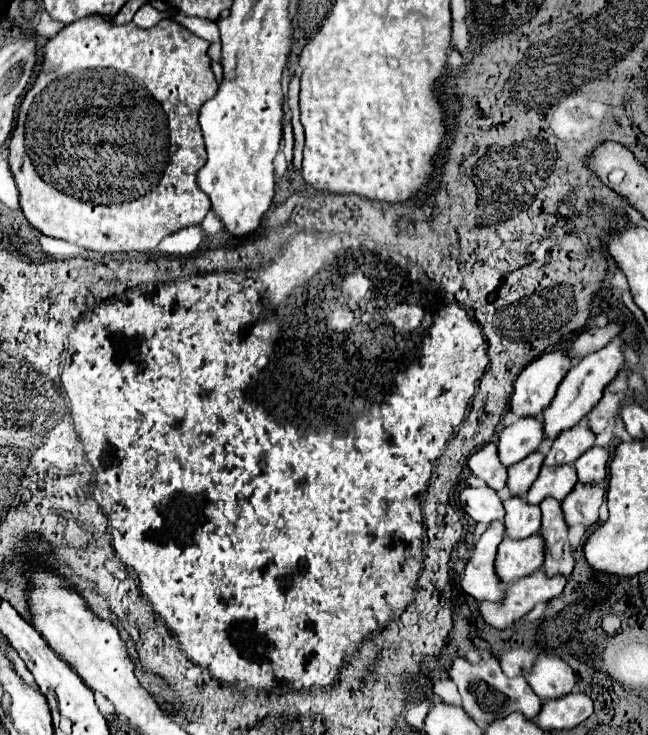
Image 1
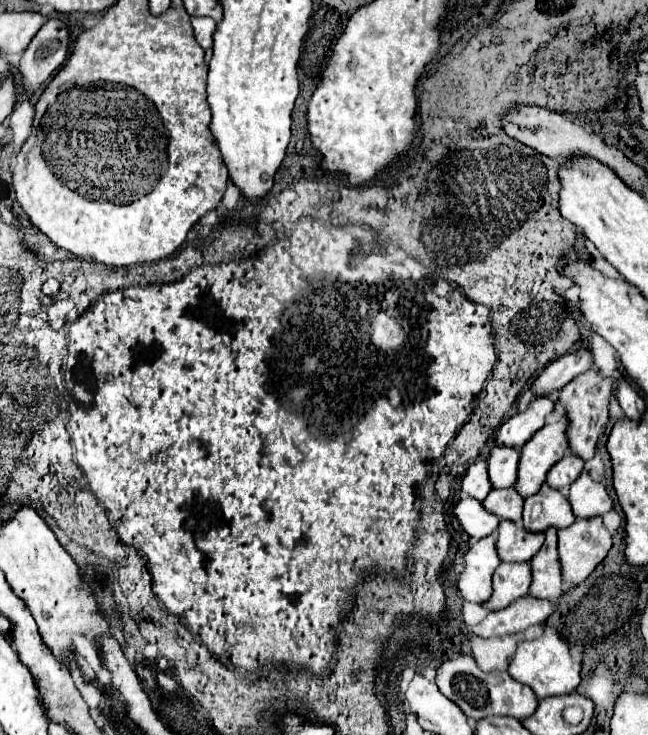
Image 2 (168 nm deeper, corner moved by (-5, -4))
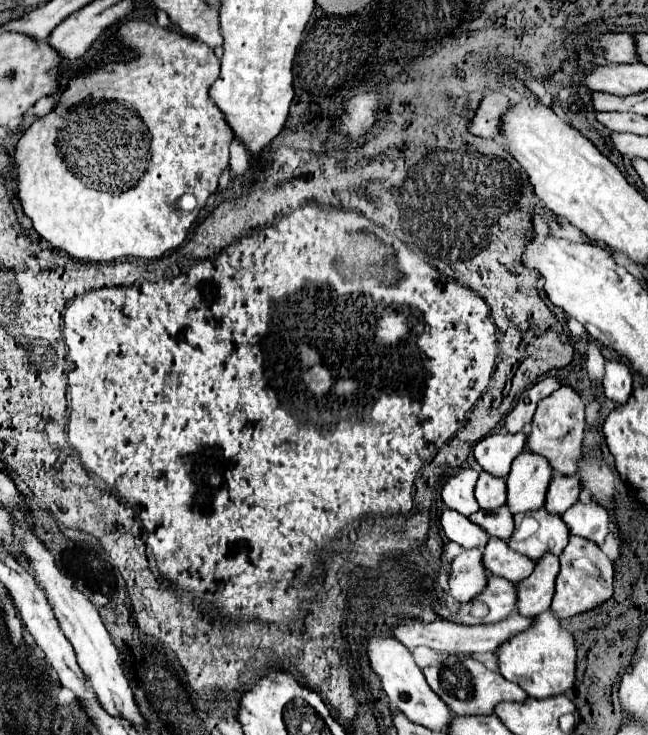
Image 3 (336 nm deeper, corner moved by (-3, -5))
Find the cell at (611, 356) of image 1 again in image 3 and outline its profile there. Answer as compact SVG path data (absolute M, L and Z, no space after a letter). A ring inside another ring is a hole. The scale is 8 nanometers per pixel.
M523 451L511 467L507 477L507 507L511 515L531 513L543 507L547 485L551 479L549 463L531 453Z

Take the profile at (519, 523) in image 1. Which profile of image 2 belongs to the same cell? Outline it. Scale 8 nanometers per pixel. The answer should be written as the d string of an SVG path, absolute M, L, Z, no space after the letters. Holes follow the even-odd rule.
M501 520L497 552L503 562L527 562L539 552L543 540L543 532L523 532L521 524Z

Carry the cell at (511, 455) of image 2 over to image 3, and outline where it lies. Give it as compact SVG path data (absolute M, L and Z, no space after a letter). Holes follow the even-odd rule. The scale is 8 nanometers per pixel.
M481 471L475 487L475 499L481 507L481 511L495 511L501 505L505 505L505 479L487 475Z

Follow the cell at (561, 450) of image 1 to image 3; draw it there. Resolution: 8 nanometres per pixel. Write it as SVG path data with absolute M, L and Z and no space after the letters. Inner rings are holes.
M555 475L547 489L547 499L545 499L547 513L563 515L571 505L579 501L579 491L581 491L581 485L575 475L573 477Z

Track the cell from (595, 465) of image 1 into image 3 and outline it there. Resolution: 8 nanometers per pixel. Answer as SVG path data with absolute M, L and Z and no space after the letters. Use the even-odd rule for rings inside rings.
M575 503L569 511L561 515L565 525L569 527L571 535L595 541L597 545L603 545L607 533L609 533L609 515L607 511L597 503Z

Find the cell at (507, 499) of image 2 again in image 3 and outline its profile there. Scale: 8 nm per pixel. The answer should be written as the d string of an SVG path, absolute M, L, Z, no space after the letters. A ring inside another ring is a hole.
M505 505L497 511L491 511L491 513L477 511L469 519L473 519L473 523L481 525L481 529L485 529L485 533L489 537L497 537L497 539L507 541L513 535L513 517Z

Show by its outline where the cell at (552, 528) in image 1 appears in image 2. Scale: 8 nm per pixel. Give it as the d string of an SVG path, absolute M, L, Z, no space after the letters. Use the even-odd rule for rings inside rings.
M547 528L545 532L545 542L541 546L541 550L531 558L531 570L533 570L533 582L531 582L531 596L535 598L547 598L547 600L555 600L563 594L563 576L559 572L559 552L555 548L557 544L557 530L555 528Z

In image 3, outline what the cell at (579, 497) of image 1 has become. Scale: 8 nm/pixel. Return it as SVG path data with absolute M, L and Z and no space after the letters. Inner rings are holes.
M571 537L569 545L563 549L561 571L557 575L557 591L551 603L551 609L557 619L569 619L579 613L591 611L603 605L613 595L613 563L609 557L593 543L583 537Z

